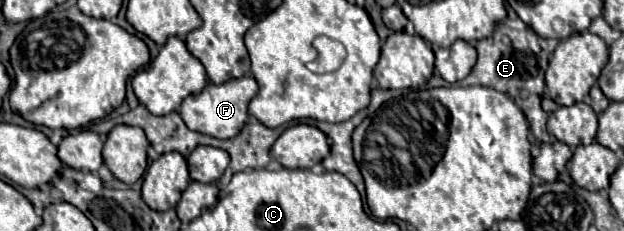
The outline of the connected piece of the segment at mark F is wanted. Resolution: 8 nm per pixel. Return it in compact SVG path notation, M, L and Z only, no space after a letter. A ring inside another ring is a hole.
M253 76L235 78L235 80L229 80L219 86L209 82L201 94L195 94L195 96L189 96L183 100L179 114L189 130L195 130L195 132L201 132L201 134L207 134L213 138L233 138L235 134L239 134L239 130L247 122L247 106L251 102L251 98L257 94L257 90L259 90L259 86Z

